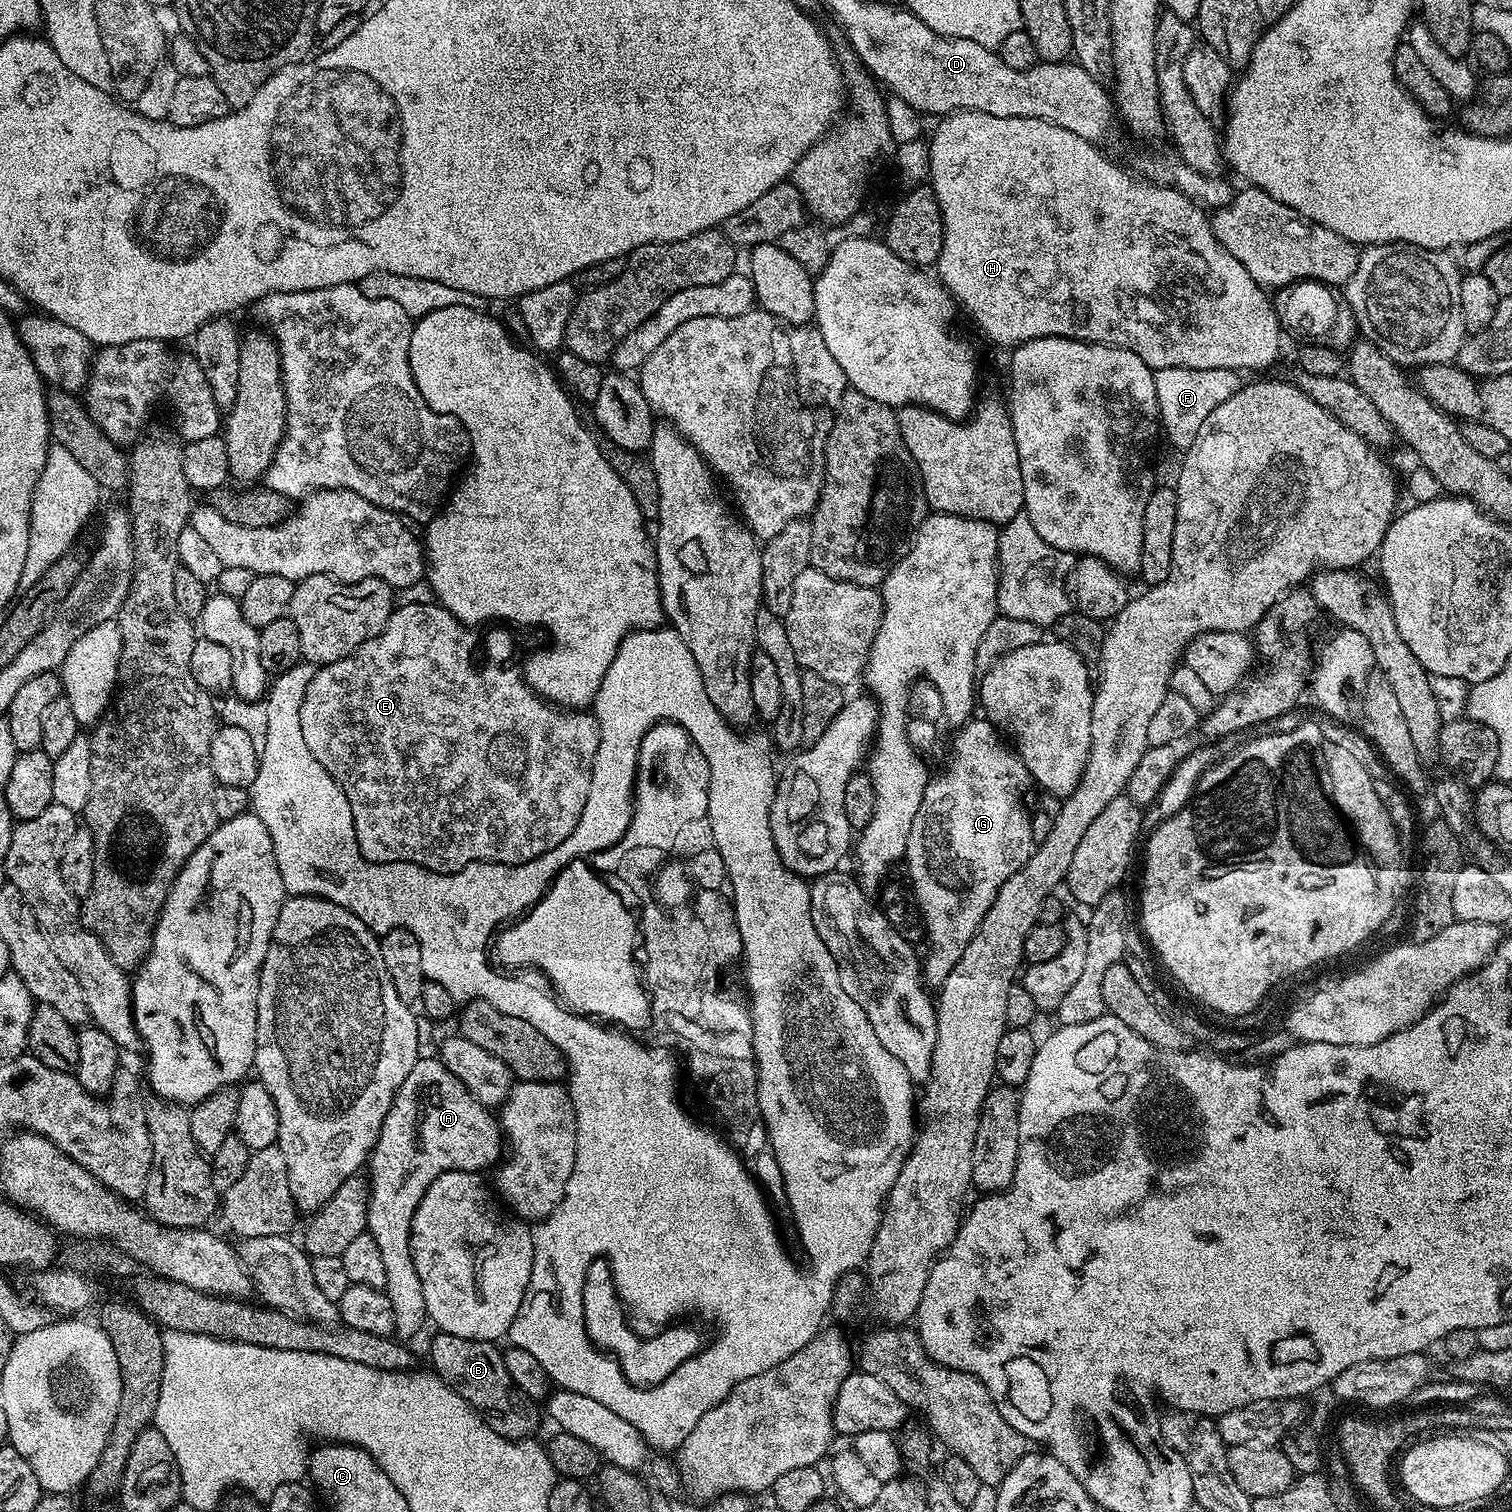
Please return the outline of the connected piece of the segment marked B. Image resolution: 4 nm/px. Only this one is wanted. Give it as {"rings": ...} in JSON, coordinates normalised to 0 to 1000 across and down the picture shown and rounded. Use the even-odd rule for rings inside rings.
{"rings":[[[289,880],[288,884],[286,886],[286,890],[283,892],[283,897],[286,899],[285,907],[288,907],[291,912],[294,913],[309,929],[314,933],[321,940],[327,948],[329,948],[335,952],[349,952],[353,949],[352,947],[357,942],[358,932],[355,927],[351,926],[343,917],[340,917],[340,911],[335,906],[333,894],[327,888],[321,886],[312,886],[311,885],[303,885],[303,882],[295,882]]]}

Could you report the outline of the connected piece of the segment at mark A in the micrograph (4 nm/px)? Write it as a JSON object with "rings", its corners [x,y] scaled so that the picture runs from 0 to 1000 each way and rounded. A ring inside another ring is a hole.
{"rings":[[[278,700],[275,702],[274,708],[269,710],[269,716],[262,722],[261,729],[253,742],[253,747],[250,750],[249,760],[244,765],[242,771],[242,780],[243,781],[243,811],[242,814],[246,817],[247,821],[250,821],[250,827],[253,827],[253,835],[255,837],[255,851],[253,854],[257,855],[258,864],[261,866],[262,872],[261,883],[275,884],[278,878],[283,873],[282,858],[279,856],[279,848],[276,848],[276,840],[274,840],[274,833],[271,829],[271,813],[274,800],[282,790],[284,782],[296,775],[317,775],[320,772],[325,773],[330,771],[332,763],[335,759],[335,755],[331,749],[327,737],[325,738],[322,732],[317,730],[314,726],[295,708],[295,705],[290,700]]]}

